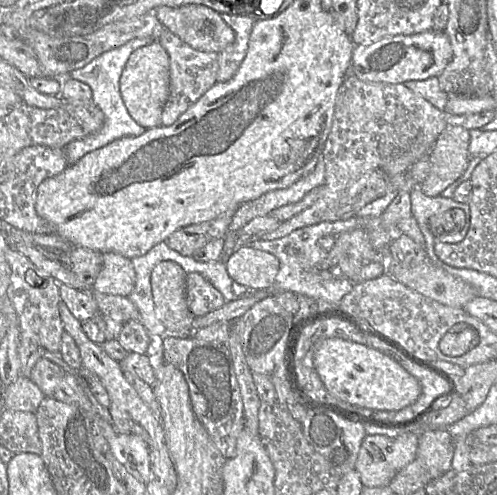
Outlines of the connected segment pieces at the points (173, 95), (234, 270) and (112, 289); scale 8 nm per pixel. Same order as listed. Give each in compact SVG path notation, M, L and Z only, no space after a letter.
M168 29L163 31L158 41L167 51L170 61L170 92L161 116L161 126L170 126L217 83L218 53L195 50Z
M248 246L236 249L225 266L233 281L255 291L271 289L279 271L274 255Z
M114 252L103 253L102 269L93 282L92 291L128 296L135 283L130 259Z

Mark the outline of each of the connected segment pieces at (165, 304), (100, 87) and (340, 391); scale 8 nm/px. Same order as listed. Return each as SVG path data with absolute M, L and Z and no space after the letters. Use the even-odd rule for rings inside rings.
M172 261L157 263L150 277L155 313L172 336L190 337L194 315L186 299L185 270Z
M135 38L124 45L106 51L93 59L86 66L70 72L69 77L87 84L92 90L93 102L102 110L105 116L102 128L95 134L70 142L65 148L68 165L75 164L87 153L97 150L122 137L137 137L146 129L140 126L129 114L120 93L120 77L131 53L154 42L153 38Z
M341 338L318 341L313 351L314 367L326 389L334 396L370 410L397 411L414 403L421 394L416 378L380 351Z

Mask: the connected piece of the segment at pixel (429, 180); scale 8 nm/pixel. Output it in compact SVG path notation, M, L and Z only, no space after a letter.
M448 126L436 139L430 153L430 169L419 186L428 197L436 197L465 172L469 162L470 131Z

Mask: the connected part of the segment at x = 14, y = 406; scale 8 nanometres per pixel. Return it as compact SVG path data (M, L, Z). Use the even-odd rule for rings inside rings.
M24 376L5 386L2 394L5 408L29 413L35 413L44 397L40 388Z

